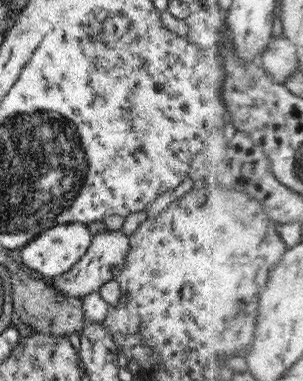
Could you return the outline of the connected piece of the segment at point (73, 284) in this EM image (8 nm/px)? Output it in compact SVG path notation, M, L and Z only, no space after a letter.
M110 226L91 236L88 250L66 272L53 278L53 287L63 295L82 298L86 293L97 292L98 287L110 279L114 279L120 272L124 259L129 250L129 240L118 226Z

